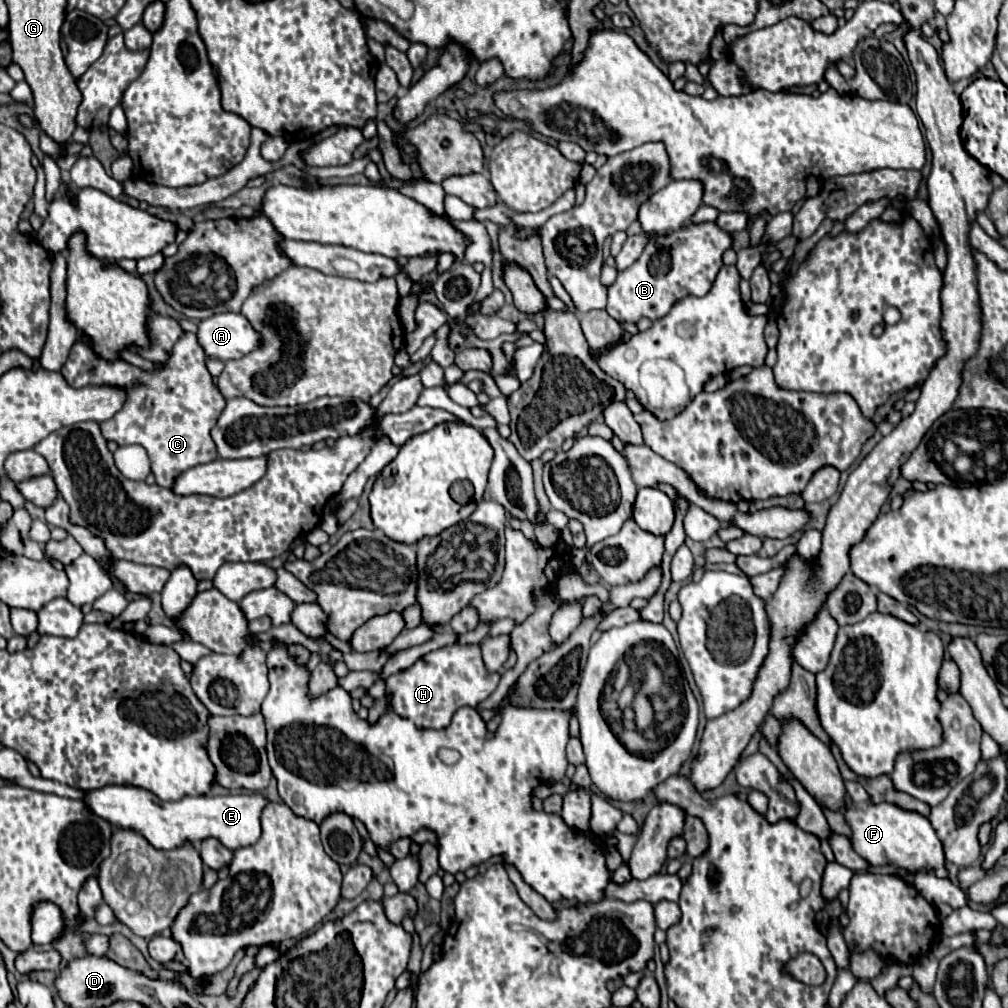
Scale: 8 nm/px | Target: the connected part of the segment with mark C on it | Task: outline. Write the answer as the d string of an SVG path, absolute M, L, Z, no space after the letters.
M183 332L165 362L155 362L157 370L141 370L123 360L105 360L91 346L75 342L61 374L73 388L117 386L125 390L121 412L99 424L101 434L105 440L113 440L119 446L143 446L149 454L157 484L171 488L181 472L219 458L211 428L217 424L227 402L213 384L213 378L205 368L205 358L205 352L197 348L197 336L191 332Z

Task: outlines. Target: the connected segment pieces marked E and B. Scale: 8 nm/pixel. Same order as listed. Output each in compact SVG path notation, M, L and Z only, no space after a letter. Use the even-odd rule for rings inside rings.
M107 784L97 790L87 790L83 796L85 806L107 820L113 828L133 828L141 832L155 848L171 850L181 846L185 840L197 844L205 838L217 838L229 850L255 844L261 836L259 816L269 800L255 792L255 794L239 794L239 796L185 796L177 802L163 802L153 792L139 788L139 786L115 786Z
M689 222L675 232L653 236L643 248L639 260L625 272L617 274L615 284L609 288L607 312L619 322L637 322L641 316L659 320L687 296L705 296L721 270L721 256L731 248L733 238L715 222Z

